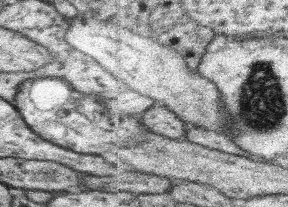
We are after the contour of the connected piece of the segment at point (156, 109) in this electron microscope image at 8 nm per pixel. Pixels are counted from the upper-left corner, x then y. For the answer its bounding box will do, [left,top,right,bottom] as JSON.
[142,104,188,140]

